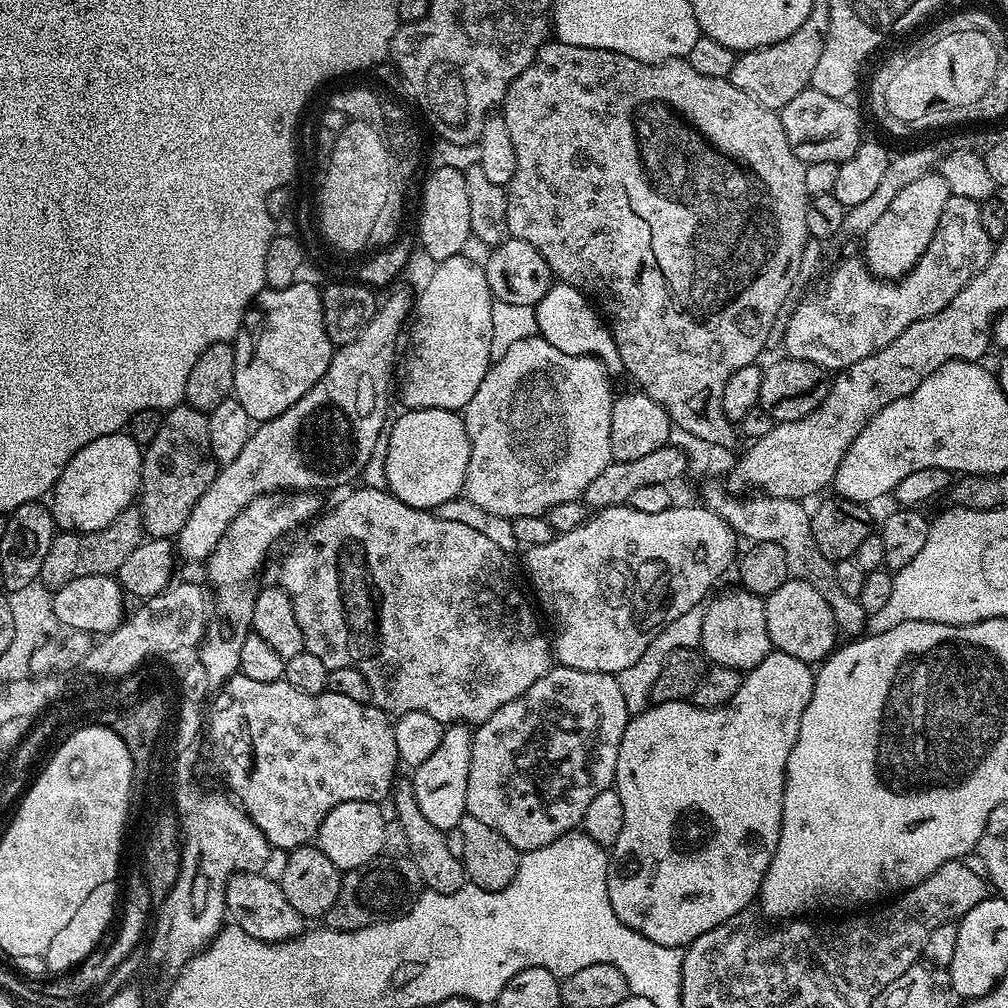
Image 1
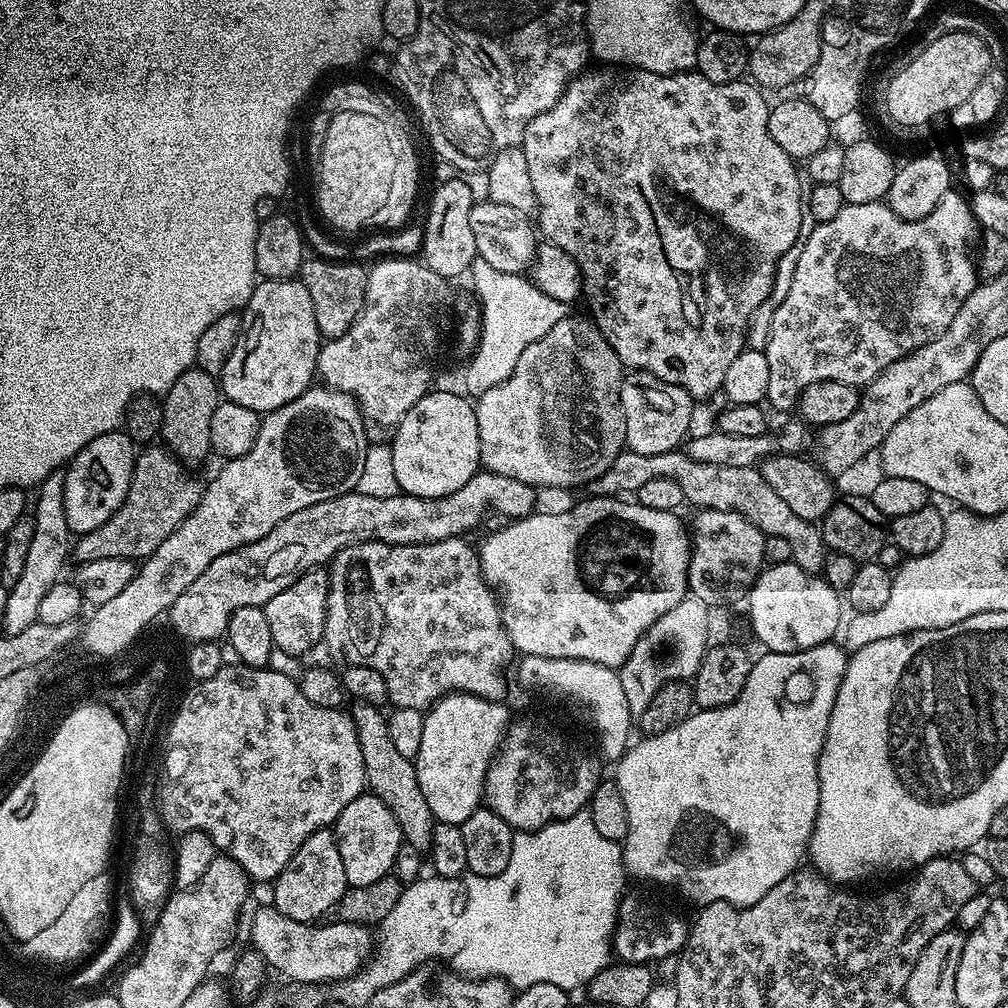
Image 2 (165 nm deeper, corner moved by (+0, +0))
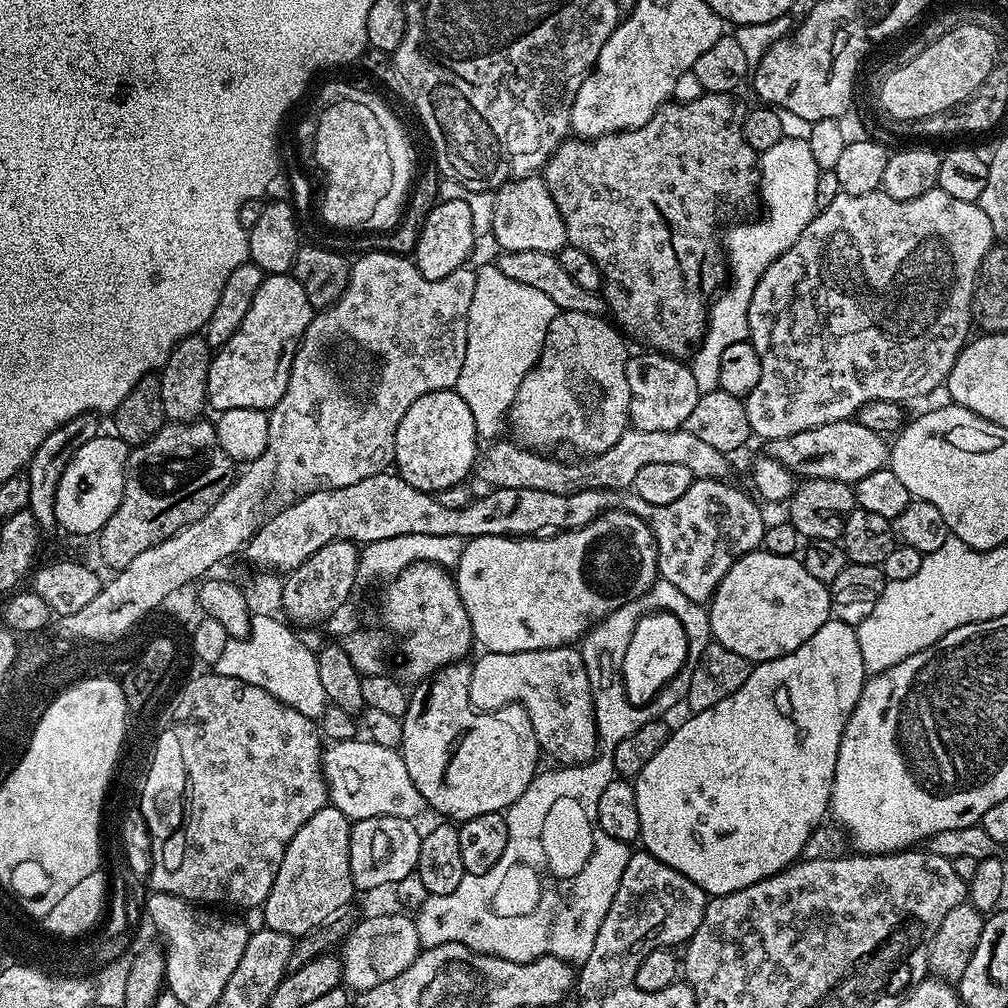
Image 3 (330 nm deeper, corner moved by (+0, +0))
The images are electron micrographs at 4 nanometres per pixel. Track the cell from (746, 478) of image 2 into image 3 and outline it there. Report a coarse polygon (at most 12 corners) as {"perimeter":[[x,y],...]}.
{"perimeter":[[685,428],[624,432],[573,464],[511,439],[478,476],[492,488],[574,494],[631,489],[650,462],[723,480],[725,453]]}

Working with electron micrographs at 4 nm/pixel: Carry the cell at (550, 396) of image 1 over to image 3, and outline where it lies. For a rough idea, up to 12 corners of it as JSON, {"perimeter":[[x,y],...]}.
{"perimeter":[[557,311],[506,417],[525,448],[629,431],[625,337]]}

